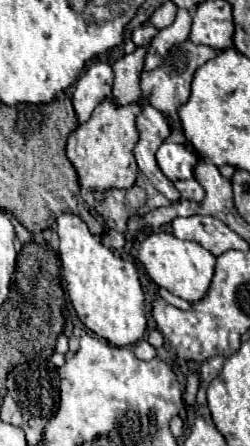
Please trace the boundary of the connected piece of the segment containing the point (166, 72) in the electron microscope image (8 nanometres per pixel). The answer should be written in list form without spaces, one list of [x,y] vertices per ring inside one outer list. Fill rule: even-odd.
[[[184,40],[182,44],[174,46],[170,52],[168,52],[168,58],[164,60],[162,68],[154,70],[154,72],[144,72],[142,74],[142,82],[140,82],[140,88],[142,88],[142,96],[156,108],[160,110],[168,122],[172,124],[172,128],[180,128],[180,122],[178,122],[178,106],[182,106],[188,96],[190,96],[190,84],[192,84],[192,78],[196,74],[196,70],[206,64],[210,58],[216,58],[218,54],[222,54],[222,50],[216,50],[216,48],[210,48],[210,46],[204,46],[204,44],[194,44],[192,40]]]

